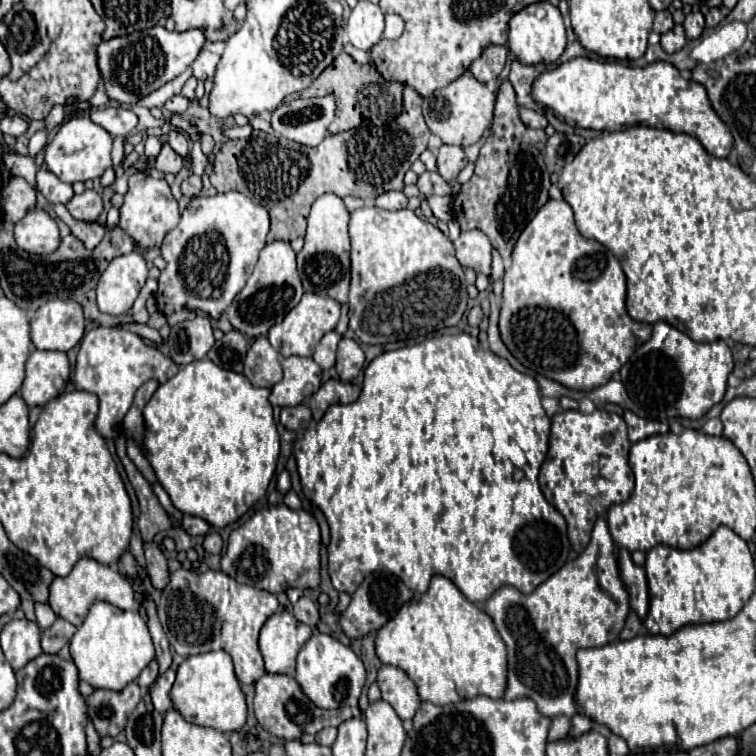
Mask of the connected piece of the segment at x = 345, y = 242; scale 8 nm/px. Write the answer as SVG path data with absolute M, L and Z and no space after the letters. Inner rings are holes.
M322 194L310 210L308 230L304 236L304 248L298 252L298 272L306 292L334 298L340 304L348 302L350 286L350 234L348 234L350 212L344 200L336 194Z

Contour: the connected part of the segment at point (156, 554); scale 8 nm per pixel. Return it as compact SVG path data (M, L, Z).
M152 542L150 544L144 544L144 550L146 550L146 566L148 566L150 582L152 582L152 586L156 590L164 590L166 588L166 582L170 582L168 562L166 562L164 554L160 552L160 548L154 546Z

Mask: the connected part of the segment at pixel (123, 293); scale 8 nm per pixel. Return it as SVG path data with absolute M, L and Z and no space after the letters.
M138 250L114 258L96 286L100 312L106 312L110 316L126 314L132 308L140 288L144 286L146 276L148 268Z

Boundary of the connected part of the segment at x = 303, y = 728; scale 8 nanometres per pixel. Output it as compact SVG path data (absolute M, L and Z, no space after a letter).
M264 674L256 682L256 696L254 696L254 714L264 730L274 734L280 740L298 740L302 734L316 734L326 726L338 726L340 722L352 718L350 708L338 710L320 710L306 698L302 688L298 686L294 676L288 674Z

